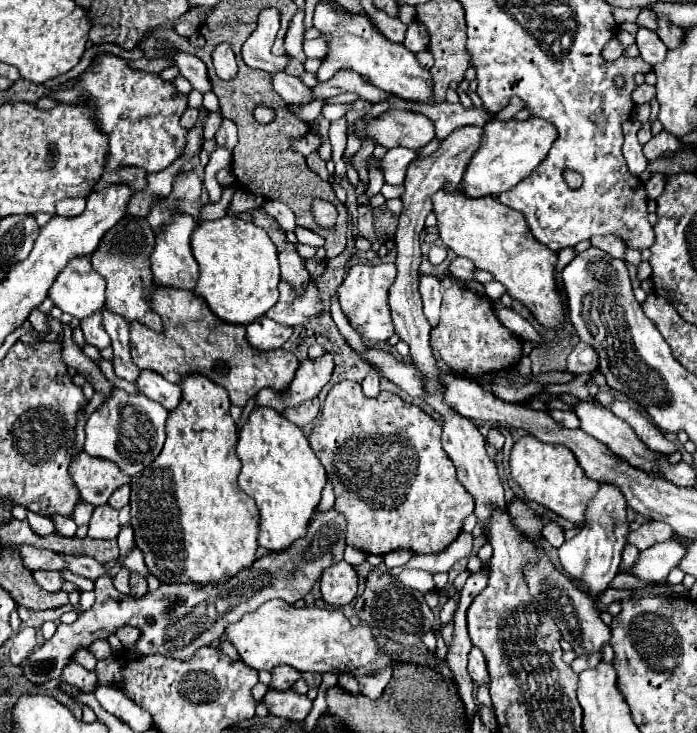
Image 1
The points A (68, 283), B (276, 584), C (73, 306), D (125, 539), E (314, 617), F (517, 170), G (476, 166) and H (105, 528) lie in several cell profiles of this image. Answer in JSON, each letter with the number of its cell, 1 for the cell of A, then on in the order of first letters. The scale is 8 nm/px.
{"A":1,"B":2,"C":1,"D":3,"E":4,"F":5,"G":5,"H":6}

